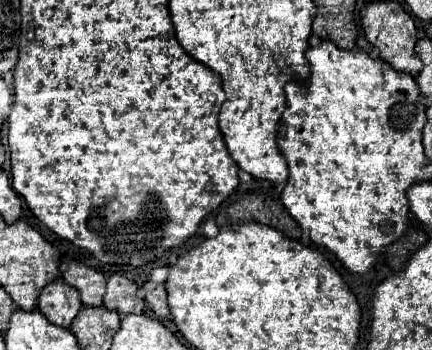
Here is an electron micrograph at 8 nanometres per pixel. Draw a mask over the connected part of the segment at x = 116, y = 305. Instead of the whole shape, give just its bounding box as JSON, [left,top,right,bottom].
[103,273,145,313]

